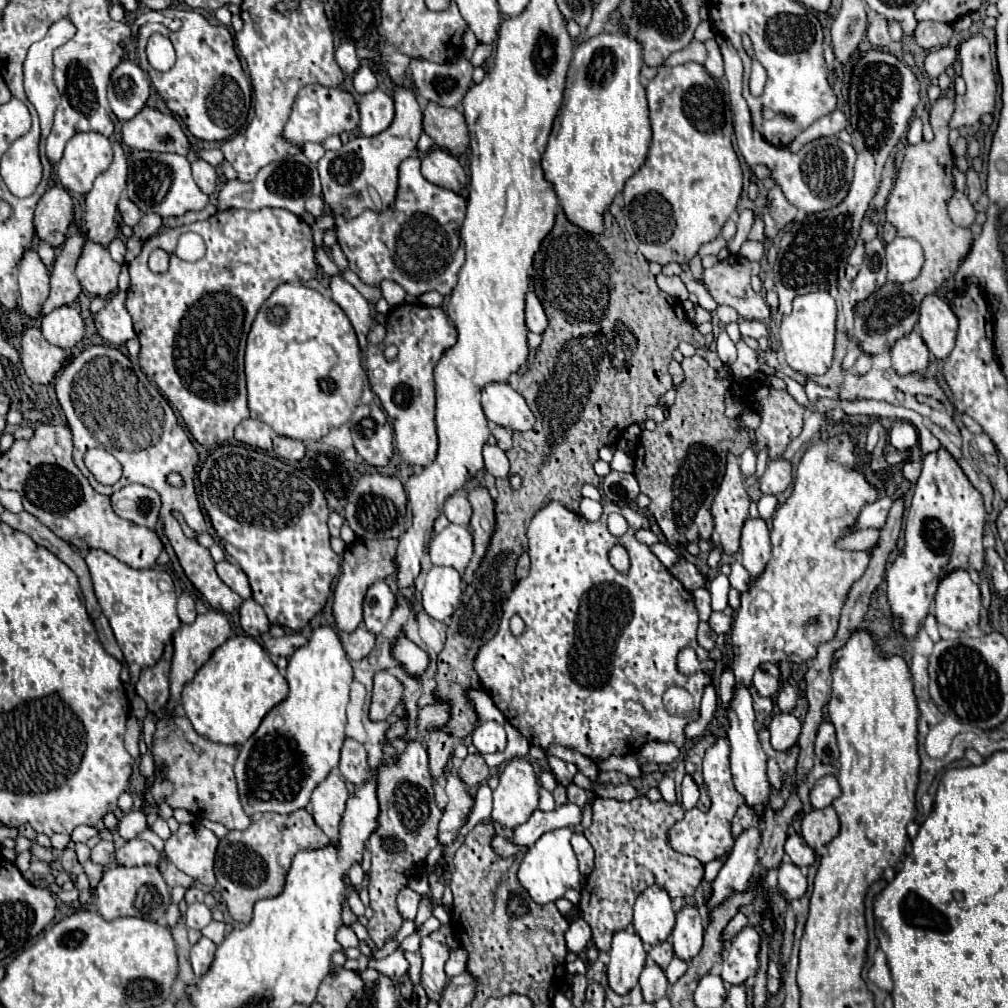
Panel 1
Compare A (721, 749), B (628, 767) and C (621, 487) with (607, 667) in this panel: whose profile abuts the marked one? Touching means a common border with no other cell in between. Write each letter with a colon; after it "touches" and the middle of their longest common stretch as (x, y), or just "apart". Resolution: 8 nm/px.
A: apart
B: touches (615, 754)
C: touches (617, 503)

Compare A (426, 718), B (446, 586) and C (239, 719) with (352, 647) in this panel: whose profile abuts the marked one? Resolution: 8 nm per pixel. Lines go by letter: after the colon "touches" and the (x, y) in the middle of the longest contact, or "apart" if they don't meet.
A: apart
B: apart
C: apart

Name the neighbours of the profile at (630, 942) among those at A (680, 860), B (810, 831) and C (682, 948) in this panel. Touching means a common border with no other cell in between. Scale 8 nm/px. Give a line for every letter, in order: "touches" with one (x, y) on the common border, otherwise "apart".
A: touches (611, 938)
B: apart
C: apart

